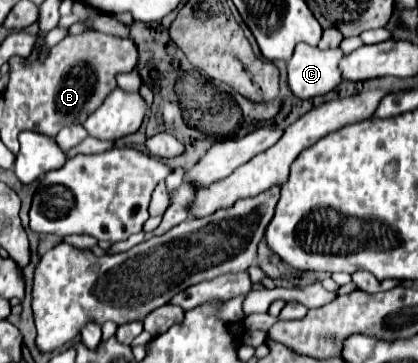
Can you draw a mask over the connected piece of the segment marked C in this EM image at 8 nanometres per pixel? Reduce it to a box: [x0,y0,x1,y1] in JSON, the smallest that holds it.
[288,43,342,99]

